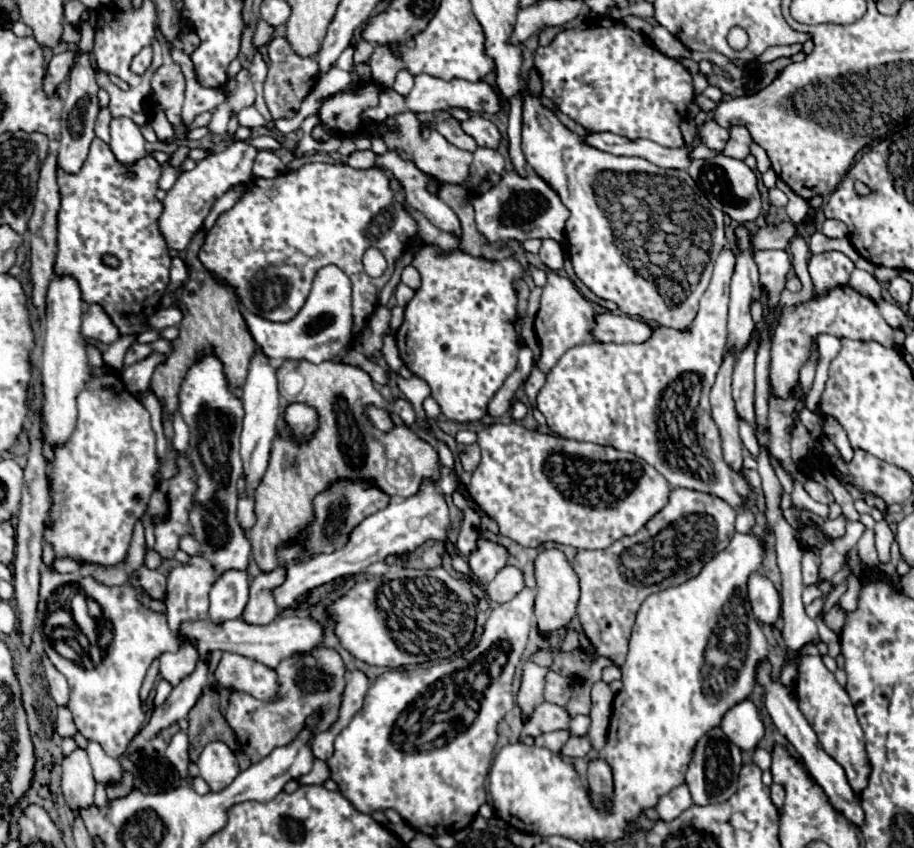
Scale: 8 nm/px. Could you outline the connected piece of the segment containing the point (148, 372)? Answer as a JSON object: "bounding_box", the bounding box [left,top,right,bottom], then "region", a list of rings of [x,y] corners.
{"bounding_box":[124,353,162,395],"region":[[[152,353],[148,359],[124,367],[124,385],[126,385],[126,389],[130,389],[130,393],[134,393],[134,395],[142,393],[150,385],[150,377],[152,377],[154,367],[158,365],[158,361],[162,361],[162,355]]]}

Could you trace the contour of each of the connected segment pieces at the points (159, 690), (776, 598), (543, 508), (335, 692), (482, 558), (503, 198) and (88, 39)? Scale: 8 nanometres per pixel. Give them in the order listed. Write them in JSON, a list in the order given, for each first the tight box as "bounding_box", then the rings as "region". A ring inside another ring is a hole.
[{"bounding_box":[154,679,172,707],"region":[[[162,679],[162,681],[158,683],[158,687],[156,687],[156,699],[154,699],[154,705],[156,705],[156,707],[162,705],[162,703],[166,701],[166,697],[170,695],[170,691],[172,691],[172,685],[170,685],[166,679]]]},{"bounding_box":[748,573,780,627],"region":[[[752,573],[748,579],[748,599],[754,611],[754,617],[772,627],[780,617],[780,593],[774,589],[772,581],[766,575]]]},{"bounding_box":[468,423,668,549],"region":[[[494,423],[480,429],[478,445],[482,449],[482,461],[472,473],[468,493],[478,507],[498,523],[504,537],[510,537],[524,547],[540,547],[542,543],[552,541],[576,549],[606,549],[624,535],[638,533],[668,503],[668,481],[632,453],[566,441],[564,437],[528,431],[518,423]],[[558,475],[564,477],[562,485],[558,485]]]},{"bounding_box":[226,647,346,763],"region":[[[316,647],[308,653],[298,653],[286,657],[276,667],[276,673],[288,673],[280,677],[276,697],[270,701],[258,701],[248,693],[232,693],[228,701],[226,721],[238,737],[242,751],[250,757],[252,763],[268,757],[276,747],[290,745],[300,731],[306,727],[306,719],[316,715],[318,723],[312,727],[312,735],[328,731],[340,713],[340,701],[346,687],[346,665],[338,651],[328,647]],[[308,673],[308,677],[300,675]]]},{"bounding_box":[468,539,506,585],"region":[[[478,539],[478,551],[474,551],[468,557],[470,569],[472,569],[472,579],[478,585],[488,585],[496,573],[506,565],[506,549],[498,543],[486,541],[486,539]]]},{"bounding_box":[474,169,570,243],"region":[[[514,169],[504,173],[486,193],[474,197],[474,211],[478,233],[484,235],[488,243],[522,243],[526,239],[556,239],[564,243],[564,225],[570,217],[558,193],[540,175],[530,171],[526,177],[520,177]]]},{"bounding_box":[80,21,94,51],"region":[[[89,21],[82,23],[82,29],[80,29],[80,51],[92,51],[92,43],[94,43],[94,28]]]}]

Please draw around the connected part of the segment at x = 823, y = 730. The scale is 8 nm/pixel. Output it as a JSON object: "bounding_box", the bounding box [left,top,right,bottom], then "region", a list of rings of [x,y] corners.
{"bounding_box":[796,655,870,795],"region":[[[802,655],[800,657],[798,681],[796,681],[796,697],[798,697],[800,711],[804,713],[806,721],[814,729],[814,733],[818,735],[818,741],[820,741],[822,749],[836,763],[840,763],[844,767],[846,777],[850,781],[850,787],[854,789],[854,793],[860,795],[860,791],[866,787],[866,777],[870,773],[870,769],[866,769],[864,733],[862,733],[862,727],[860,727],[860,723],[856,719],[854,705],[852,705],[846,689],[842,689],[836,683],[834,675],[826,669],[820,655]]]}

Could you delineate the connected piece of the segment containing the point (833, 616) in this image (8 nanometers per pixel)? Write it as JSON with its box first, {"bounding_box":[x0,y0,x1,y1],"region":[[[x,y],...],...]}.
{"bounding_box":[824,607,844,633],"region":[[[832,607],[832,611],[826,613],[824,621],[826,621],[828,629],[832,629],[834,633],[840,633],[840,629],[842,629],[842,625],[844,625],[844,611],[838,609],[838,607]]]}

